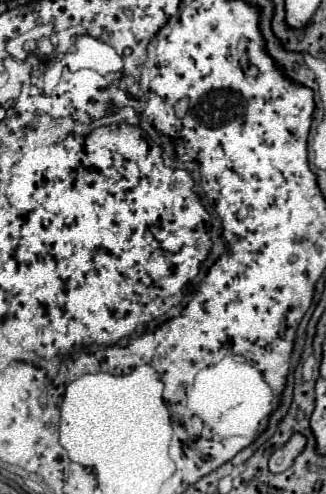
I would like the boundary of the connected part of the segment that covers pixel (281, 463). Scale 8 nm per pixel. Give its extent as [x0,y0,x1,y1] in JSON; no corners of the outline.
[270,433,306,473]

